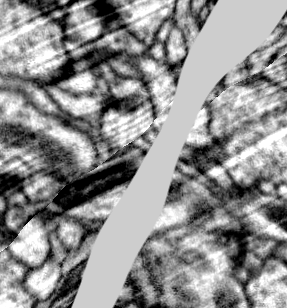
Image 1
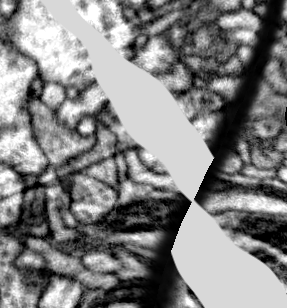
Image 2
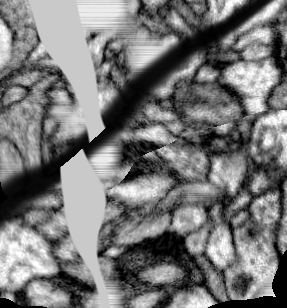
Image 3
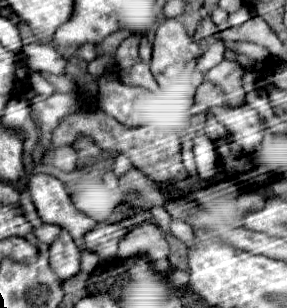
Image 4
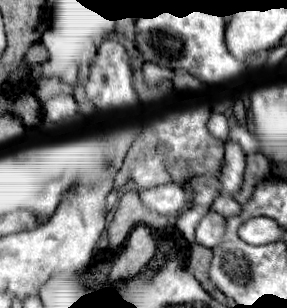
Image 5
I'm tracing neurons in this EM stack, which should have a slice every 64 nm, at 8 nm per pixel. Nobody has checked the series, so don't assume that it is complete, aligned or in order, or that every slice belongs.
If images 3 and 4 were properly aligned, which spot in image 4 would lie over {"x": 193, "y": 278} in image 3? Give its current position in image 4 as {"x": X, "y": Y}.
{"x": 88, "y": 293}

